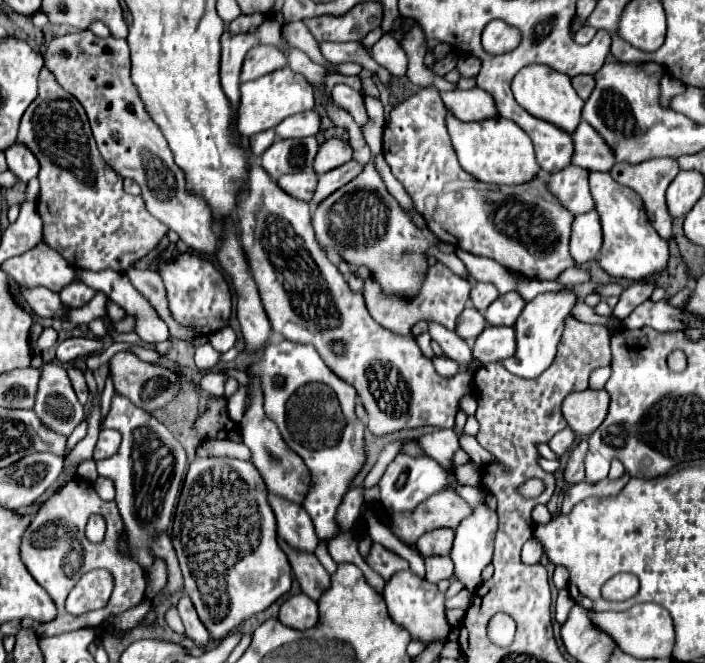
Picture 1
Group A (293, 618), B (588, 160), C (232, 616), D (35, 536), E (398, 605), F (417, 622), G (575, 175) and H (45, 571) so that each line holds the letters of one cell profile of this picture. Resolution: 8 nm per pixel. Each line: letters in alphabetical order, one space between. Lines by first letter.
A
B
C
D H
E F
G

